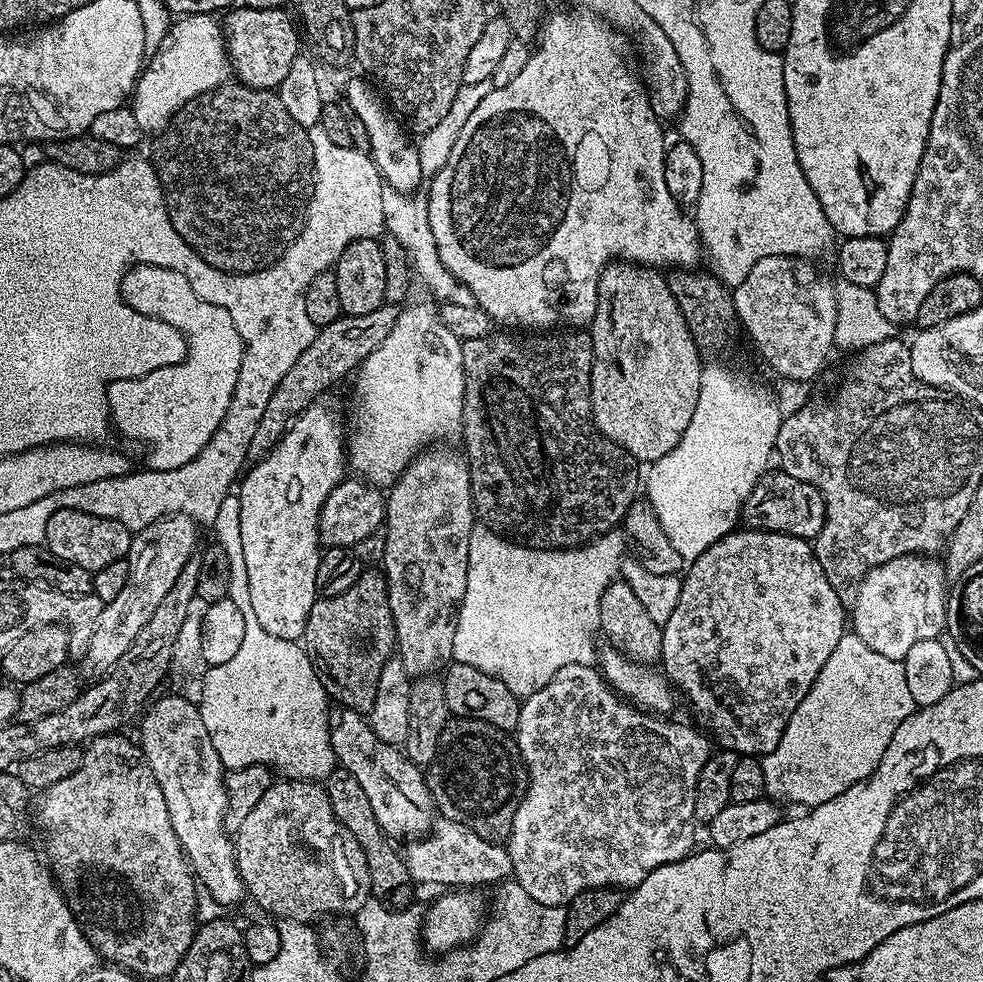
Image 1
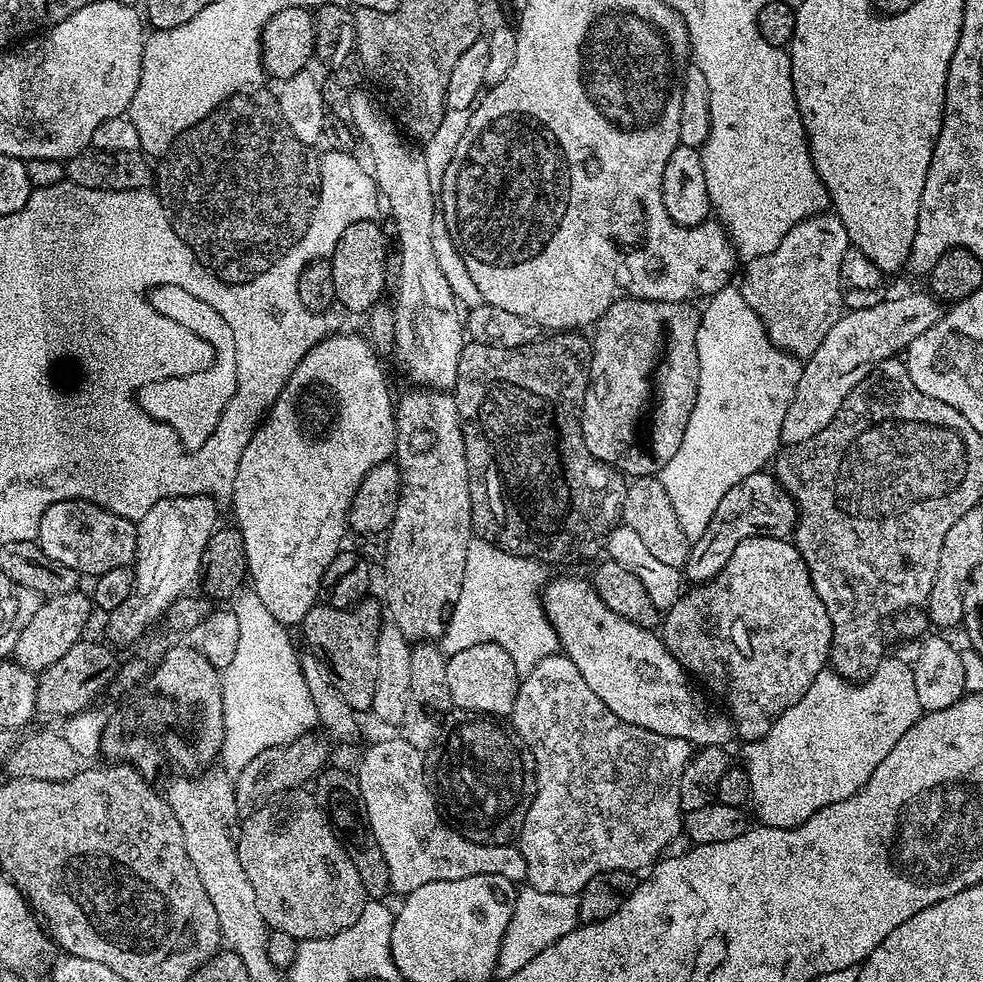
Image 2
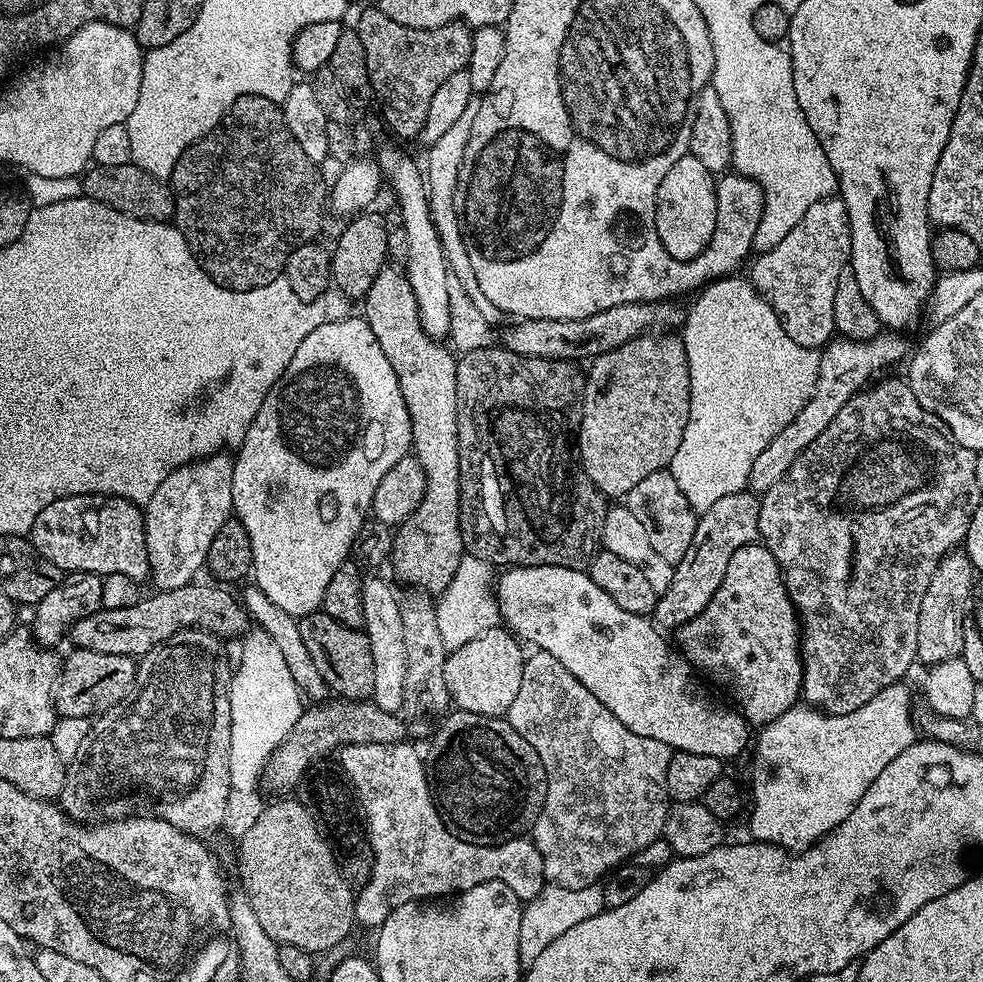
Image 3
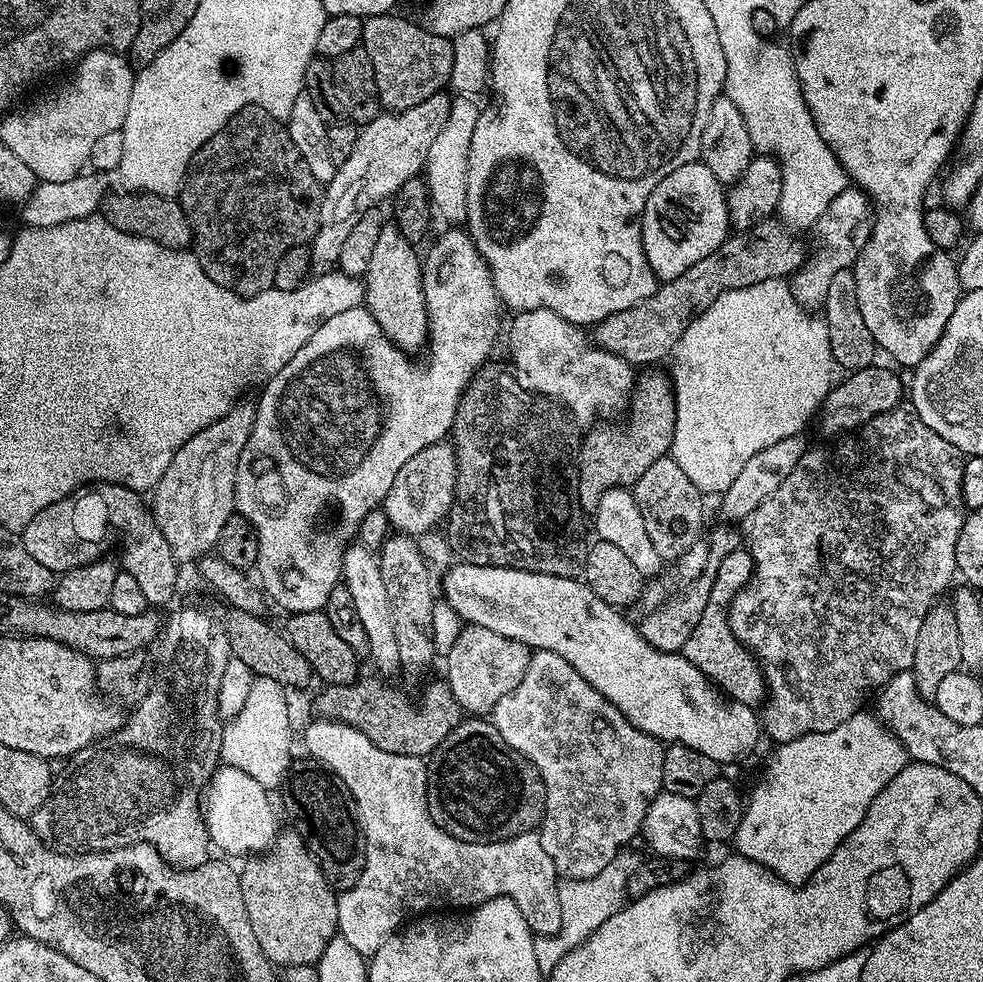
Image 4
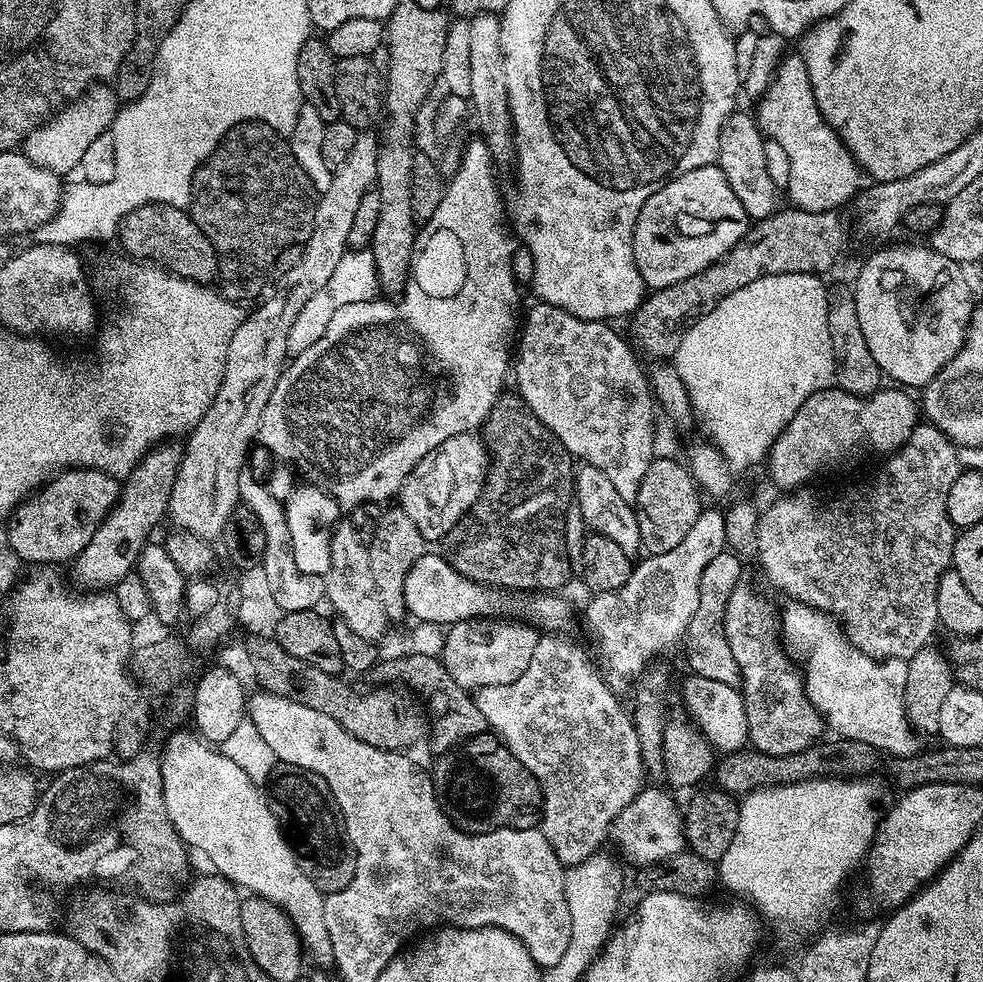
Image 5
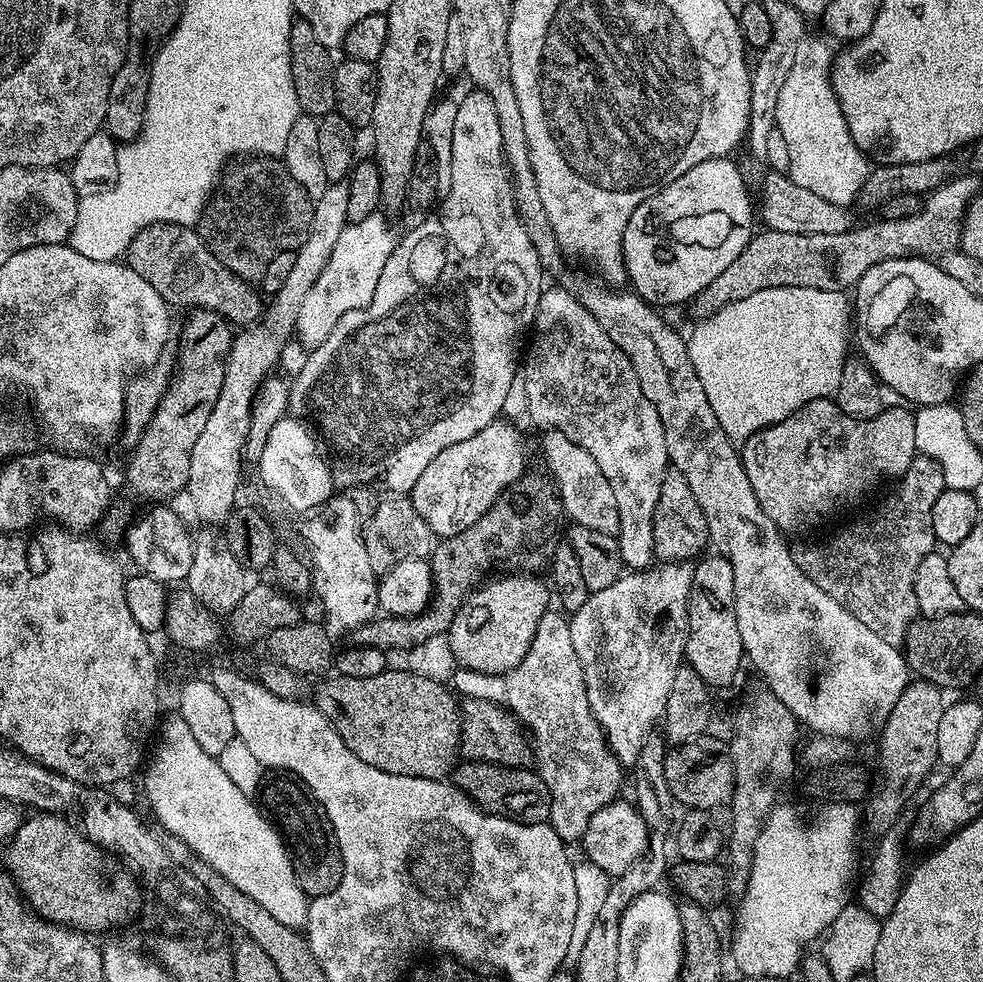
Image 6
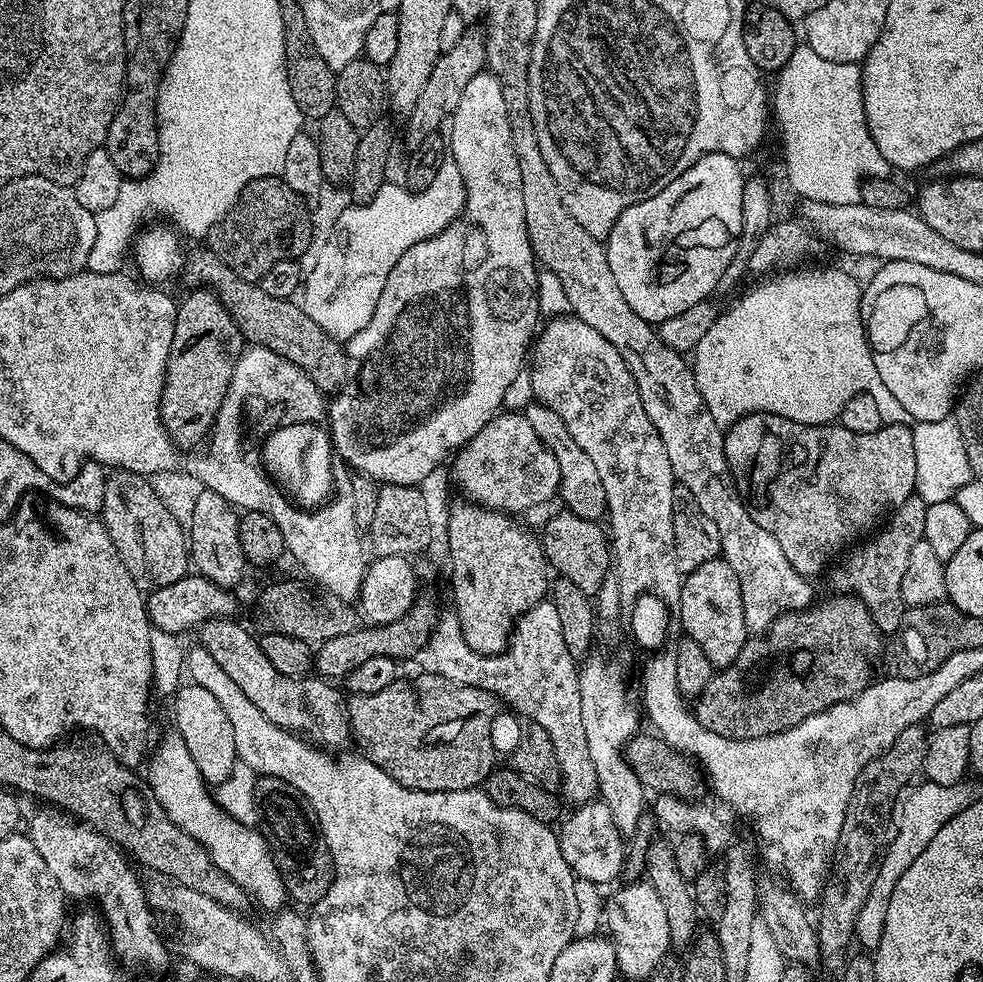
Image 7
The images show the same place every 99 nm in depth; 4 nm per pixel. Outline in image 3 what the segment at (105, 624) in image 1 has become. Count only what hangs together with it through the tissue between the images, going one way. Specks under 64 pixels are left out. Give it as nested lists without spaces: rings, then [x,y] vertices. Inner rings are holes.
[[[213,454],[174,471],[143,505],[146,550],[150,558],[150,584],[165,592],[193,583],[196,571],[205,567],[214,536],[233,515],[232,462],[228,454]]]

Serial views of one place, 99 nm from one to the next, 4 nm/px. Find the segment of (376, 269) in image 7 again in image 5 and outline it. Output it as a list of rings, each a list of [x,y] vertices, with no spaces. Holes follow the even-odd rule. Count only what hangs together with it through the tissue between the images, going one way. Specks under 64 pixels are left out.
[[[349,250],[345,252],[342,262],[338,262],[338,267],[334,274],[326,281],[326,286],[302,306],[302,314],[294,318],[294,326],[290,330],[288,339],[288,351],[295,354],[314,346],[322,334],[326,334],[326,326],[330,326],[330,318],[334,318],[334,310],[342,310],[342,306],[350,306],[350,302],[366,302],[375,300],[378,296],[378,274],[376,273],[376,263],[371,250]]]

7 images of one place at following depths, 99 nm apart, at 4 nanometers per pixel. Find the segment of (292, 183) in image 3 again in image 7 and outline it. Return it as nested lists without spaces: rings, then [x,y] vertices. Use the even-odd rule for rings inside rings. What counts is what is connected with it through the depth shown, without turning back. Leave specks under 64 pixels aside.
[[[280,176],[258,178],[244,187],[234,210],[208,231],[207,247],[218,259],[226,262],[238,278],[258,282],[277,262],[300,260],[303,252],[313,247],[308,208],[306,201],[294,194]]]

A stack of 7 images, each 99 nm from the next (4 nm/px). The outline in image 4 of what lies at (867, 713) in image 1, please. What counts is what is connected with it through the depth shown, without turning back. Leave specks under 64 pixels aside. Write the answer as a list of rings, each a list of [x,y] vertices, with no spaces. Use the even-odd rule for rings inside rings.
[[[863,714],[851,716],[846,722],[842,722],[838,727],[829,732],[815,732],[814,734],[806,734],[802,738],[794,738],[790,742],[779,745],[775,750],[777,752],[773,754],[772,761],[767,764],[764,777],[757,782],[756,789],[752,792],[752,797],[750,795],[747,797],[744,805],[744,817],[736,831],[734,847],[736,847],[735,851],[739,855],[750,858],[754,862],[761,864],[764,868],[768,868],[779,880],[799,886],[807,884],[816,875],[818,869],[830,858],[830,854],[834,854],[834,850],[839,848],[844,839],[860,825],[862,818],[866,814],[866,810],[874,802],[874,798],[878,798],[881,790],[909,764],[910,757],[899,738],[894,733],[889,732],[875,715],[863,716]]]

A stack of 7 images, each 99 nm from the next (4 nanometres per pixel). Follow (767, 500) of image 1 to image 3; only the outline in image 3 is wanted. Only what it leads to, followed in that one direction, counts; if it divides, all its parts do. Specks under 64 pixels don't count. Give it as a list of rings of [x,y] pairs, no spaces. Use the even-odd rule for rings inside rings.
[[[748,490],[726,494],[726,498],[718,498],[710,510],[699,513],[690,550],[686,550],[683,558],[674,565],[670,586],[659,593],[656,601],[654,620],[661,629],[679,630],[706,610],[718,586],[722,586],[724,571],[726,566],[730,566],[730,558],[734,558],[734,550],[757,543],[759,519],[757,497]]]

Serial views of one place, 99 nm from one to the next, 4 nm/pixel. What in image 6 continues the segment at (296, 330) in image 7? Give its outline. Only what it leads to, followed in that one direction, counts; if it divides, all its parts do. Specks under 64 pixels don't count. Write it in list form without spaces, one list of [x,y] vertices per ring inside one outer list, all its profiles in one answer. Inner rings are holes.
[[[181,224],[146,226],[130,242],[126,253],[126,263],[135,272],[142,274],[142,278],[146,278],[146,282],[150,282],[150,286],[154,286],[154,290],[158,290],[160,297],[170,306],[176,307],[177,304],[178,307],[184,308],[183,310],[205,308],[218,313],[233,326],[247,326],[255,324],[261,319],[261,293],[249,281],[238,278],[238,274],[234,274],[229,268],[222,266],[222,262],[218,262],[218,258],[210,250],[210,246],[206,246],[206,242],[195,227],[187,228]]]

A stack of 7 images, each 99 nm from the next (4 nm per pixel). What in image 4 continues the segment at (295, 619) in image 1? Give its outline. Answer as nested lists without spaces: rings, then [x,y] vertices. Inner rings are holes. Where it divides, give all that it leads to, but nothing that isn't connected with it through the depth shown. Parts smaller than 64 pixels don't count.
[[[459,227],[449,228],[452,229],[437,238],[436,245],[428,252],[428,257],[425,255],[422,260],[424,297],[428,303],[428,334],[430,337],[430,343],[426,348],[428,361],[425,364],[415,364],[412,361],[415,359],[409,353],[402,351],[394,342],[390,342],[390,338],[386,338],[382,326],[378,326],[378,322],[374,322],[374,318],[367,308],[363,306],[351,308],[342,310],[342,314],[334,314],[334,318],[322,322],[318,326],[318,330],[314,330],[310,342],[306,342],[306,346],[302,346],[302,350],[298,350],[298,354],[294,354],[294,358],[290,358],[290,362],[286,362],[286,366],[282,366],[282,370],[278,370],[278,374],[274,374],[267,380],[262,388],[264,393],[261,394],[260,400],[255,401],[254,426],[250,438],[242,450],[242,458],[238,462],[235,511],[248,519],[257,532],[258,556],[254,568],[256,572],[260,571],[259,583],[262,585],[267,599],[271,603],[273,600],[278,607],[285,608],[285,613],[318,612],[326,606],[326,598],[330,598],[330,590],[334,590],[334,586],[341,583],[344,549],[353,543],[356,527],[360,525],[362,518],[366,518],[366,514],[370,514],[370,510],[383,505],[386,494],[390,494],[390,486],[394,486],[394,478],[398,478],[398,470],[402,470],[402,466],[406,466],[406,462],[410,458],[414,458],[414,454],[418,454],[418,450],[426,450],[426,446],[441,443],[451,433],[452,423],[456,420],[456,411],[464,393],[468,391],[480,369],[489,363],[488,355],[491,354],[492,347],[496,344],[496,327],[500,324],[502,301],[500,295],[496,293],[492,272],[488,269],[488,264],[482,258],[480,251],[474,246],[472,237],[468,235],[467,231],[460,229],[459,232],[456,229]],[[259,456],[265,456],[272,463],[272,469],[269,472],[252,472],[252,463]],[[324,511],[336,512],[336,525],[326,529],[325,532],[312,533],[312,523]]]

